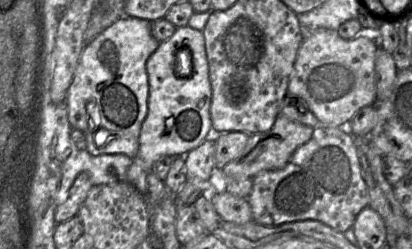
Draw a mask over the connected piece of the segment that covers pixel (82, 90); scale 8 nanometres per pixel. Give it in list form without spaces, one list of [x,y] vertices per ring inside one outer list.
[[[123,16],[91,42],[80,56],[66,96],[70,126],[81,131],[86,140],[86,150],[94,156],[124,154],[133,159],[139,149],[139,135],[148,112],[149,82],[146,70],[148,58],[160,42],[152,34],[152,22]]]

